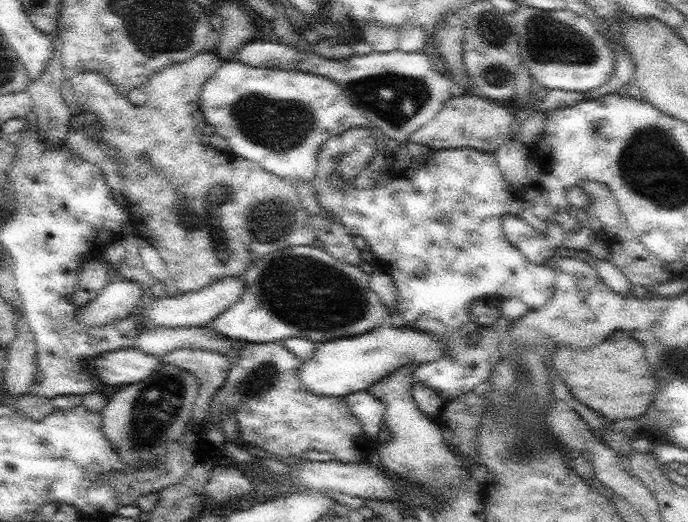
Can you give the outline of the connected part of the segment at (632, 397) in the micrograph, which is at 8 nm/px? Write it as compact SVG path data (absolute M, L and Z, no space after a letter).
M624 331L613 332L604 342L588 350L560 348L552 354L552 370L570 388L574 399L588 408L600 412L600 416L615 422L644 415L654 404L658 392L658 380L650 374L642 344Z

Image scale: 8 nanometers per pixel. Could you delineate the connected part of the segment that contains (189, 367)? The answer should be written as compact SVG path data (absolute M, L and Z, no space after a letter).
M179 348L168 355L171 364L186 370L198 377L200 390L196 400L192 418L204 422L212 398L224 385L231 368L228 355L210 349Z

